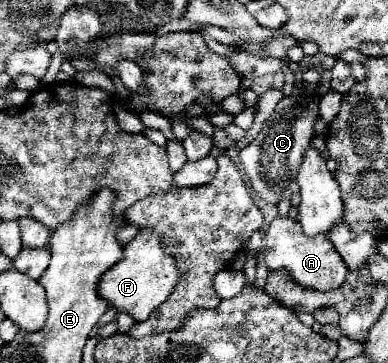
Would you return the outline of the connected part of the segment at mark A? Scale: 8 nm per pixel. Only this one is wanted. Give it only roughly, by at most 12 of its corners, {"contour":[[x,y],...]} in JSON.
{"contour":[[277,215],[265,263],[319,291],[341,287],[347,265],[327,235]]}

